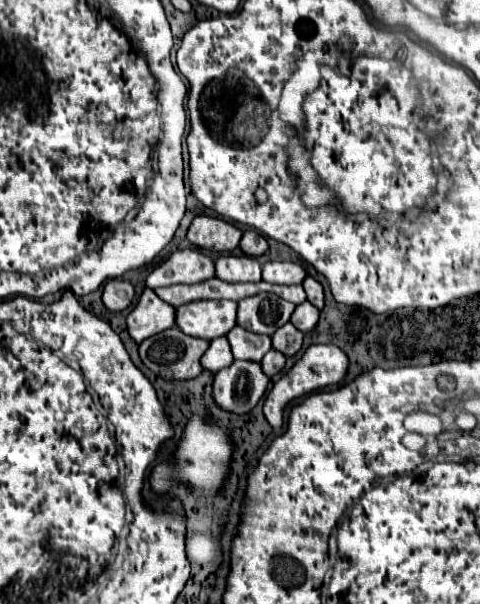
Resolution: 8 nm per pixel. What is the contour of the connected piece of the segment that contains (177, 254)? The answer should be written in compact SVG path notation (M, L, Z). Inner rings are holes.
M178 249L146 279L150 289L176 283L200 283L214 277L214 259L200 249Z

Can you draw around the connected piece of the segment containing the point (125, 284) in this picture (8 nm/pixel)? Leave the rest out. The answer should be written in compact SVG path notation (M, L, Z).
M112 279L104 285L102 301L110 311L124 311L132 305L134 299L134 287L130 281L122 279Z

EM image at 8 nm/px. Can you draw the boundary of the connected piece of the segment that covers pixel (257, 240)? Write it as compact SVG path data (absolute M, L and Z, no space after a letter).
M246 231L244 237L242 237L242 241L240 241L240 247L242 247L242 251L244 251L246 255L258 257L258 255L262 255L262 253L268 249L268 243L266 243L266 239L264 239L260 233L256 233L256 231Z

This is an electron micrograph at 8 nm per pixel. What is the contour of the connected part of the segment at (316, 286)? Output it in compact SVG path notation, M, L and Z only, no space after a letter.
M306 277L302 285L304 285L304 291L308 295L308 301L312 305L316 305L318 309L322 309L324 307L324 287L322 287L322 283L316 281L314 277Z

